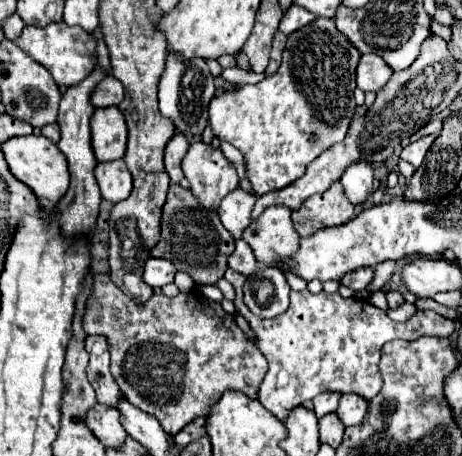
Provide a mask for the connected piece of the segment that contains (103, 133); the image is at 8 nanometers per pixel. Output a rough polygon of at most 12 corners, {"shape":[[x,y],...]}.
{"shape":[[116,106],[90,118],[98,162],[124,156],[126,122]]}

